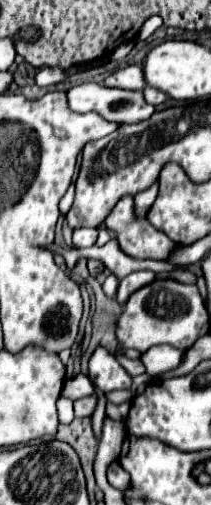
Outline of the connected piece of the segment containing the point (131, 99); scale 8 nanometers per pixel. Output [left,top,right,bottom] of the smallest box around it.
[67,82,155,124]

